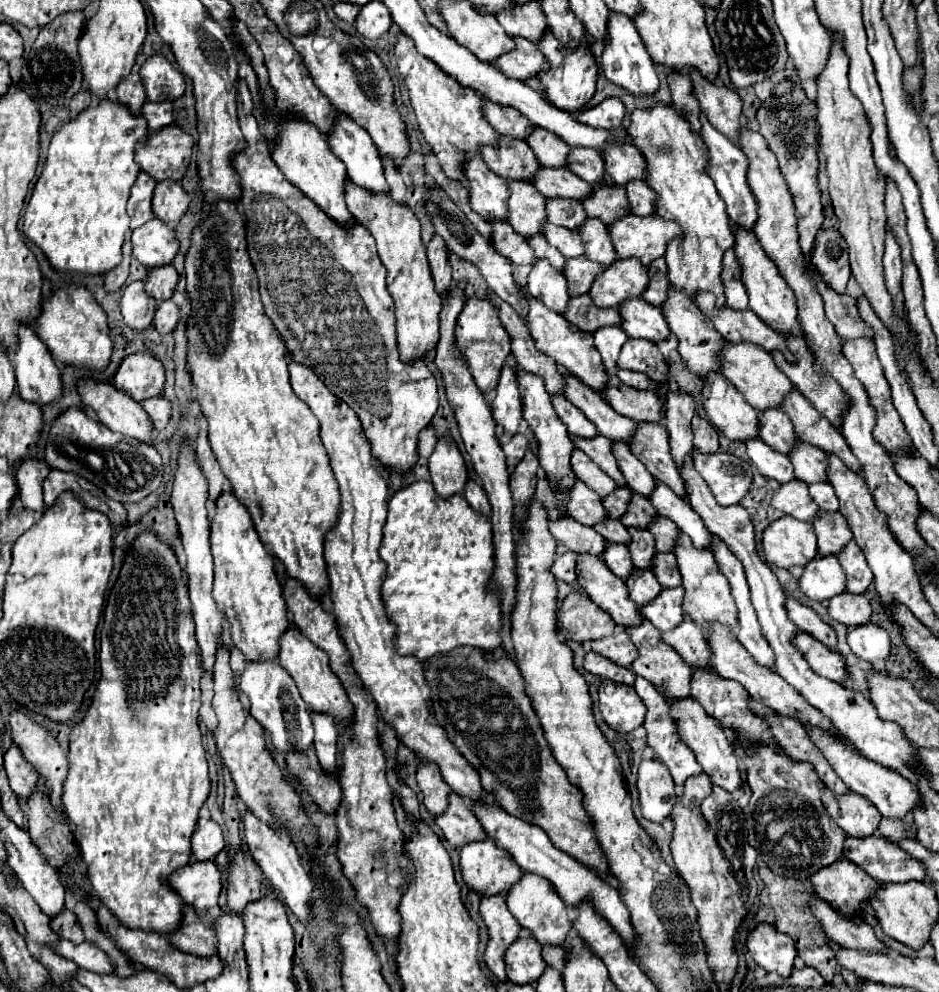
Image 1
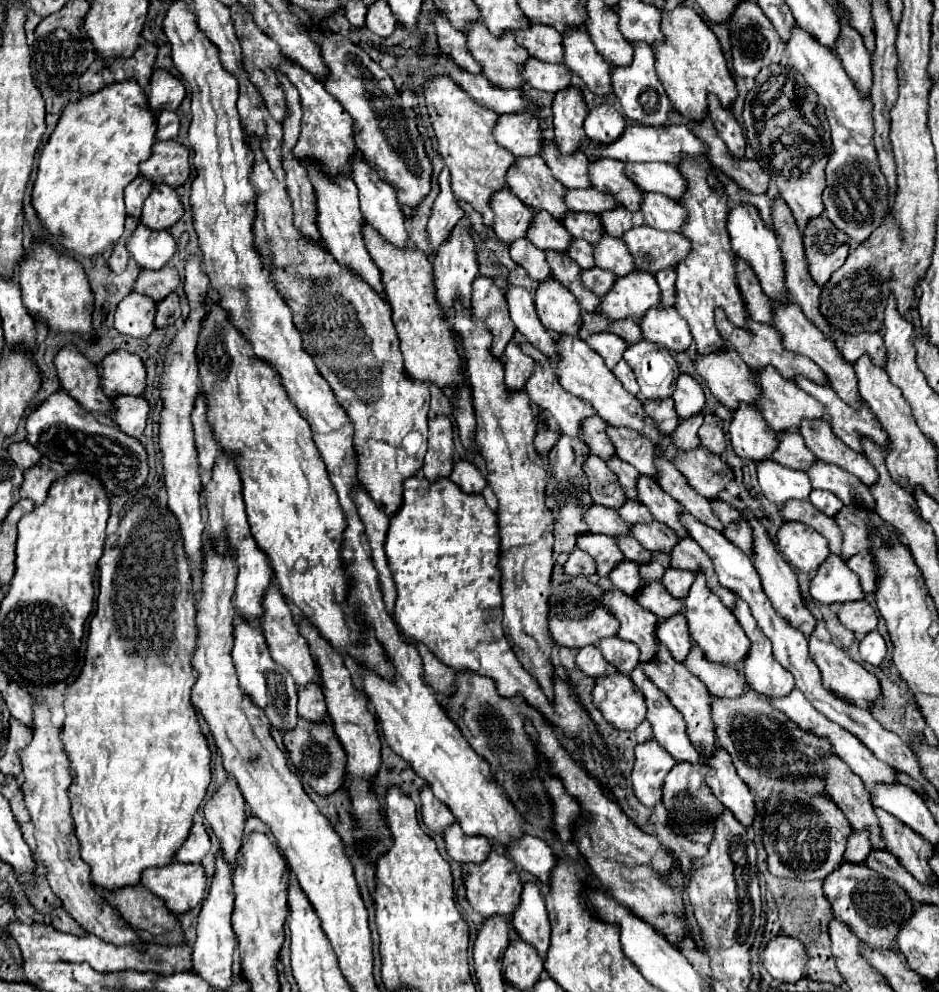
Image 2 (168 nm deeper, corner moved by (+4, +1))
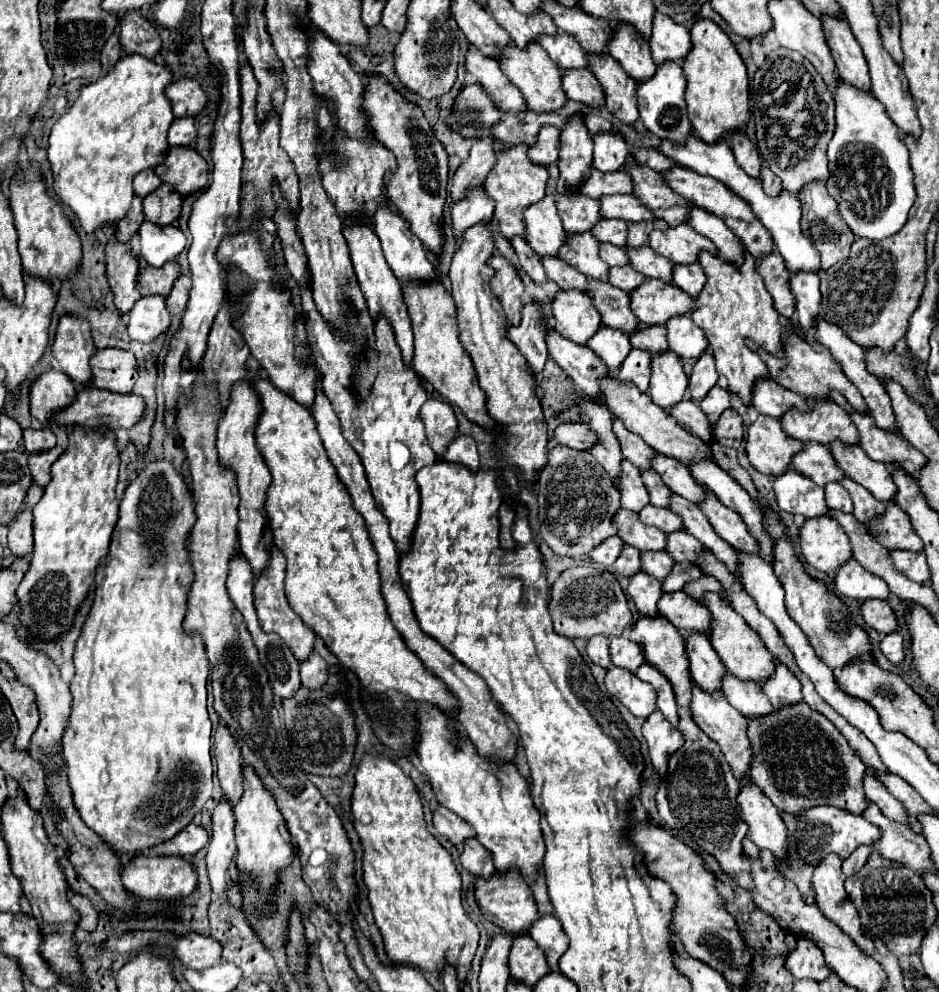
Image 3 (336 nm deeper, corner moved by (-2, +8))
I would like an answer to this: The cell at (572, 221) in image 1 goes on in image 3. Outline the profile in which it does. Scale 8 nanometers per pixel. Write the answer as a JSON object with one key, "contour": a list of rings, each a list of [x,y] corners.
{"contour":[[[600,220],[596,228],[592,228],[592,234],[600,242],[610,242],[614,246],[626,246],[626,236],[628,236],[628,226],[624,220]]]}

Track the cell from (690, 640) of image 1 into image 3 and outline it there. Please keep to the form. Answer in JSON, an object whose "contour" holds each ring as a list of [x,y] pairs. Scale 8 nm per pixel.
{"contour":[[[734,676],[724,678],[724,694],[728,702],[740,710],[748,720],[762,718],[766,714],[774,712],[774,706],[770,704],[768,696],[764,696],[762,688],[756,682],[744,682]]]}

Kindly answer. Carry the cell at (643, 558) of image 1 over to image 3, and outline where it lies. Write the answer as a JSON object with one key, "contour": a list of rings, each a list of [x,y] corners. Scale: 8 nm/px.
{"contour":[[[676,564],[674,570],[670,572],[670,576],[662,582],[662,588],[664,588],[664,592],[684,590],[684,584],[688,584],[688,580],[698,580],[700,576],[702,576],[702,572],[696,566],[684,568],[682,564]]]}

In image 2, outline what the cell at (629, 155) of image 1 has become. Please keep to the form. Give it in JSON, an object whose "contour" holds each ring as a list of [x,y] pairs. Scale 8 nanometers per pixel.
{"contour":[[[624,163],[624,175],[642,191],[664,193],[670,199],[680,199],[686,191],[686,181],[670,163]]]}

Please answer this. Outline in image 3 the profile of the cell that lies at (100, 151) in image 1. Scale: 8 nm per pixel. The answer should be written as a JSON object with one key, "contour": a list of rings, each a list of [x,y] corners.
{"contour":[[[126,54],[114,64],[114,68],[108,74],[84,86],[74,106],[52,126],[48,160],[54,172],[54,192],[64,204],[68,204],[74,210],[86,232],[96,230],[104,222],[122,220],[134,196],[132,178],[140,170],[154,168],[164,162],[166,152],[170,148],[166,136],[174,120],[170,100],[164,94],[168,82],[174,82],[168,64],[144,60],[144,56],[140,54]]]}

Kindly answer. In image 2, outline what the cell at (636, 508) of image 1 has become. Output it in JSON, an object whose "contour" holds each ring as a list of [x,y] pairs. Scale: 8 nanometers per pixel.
{"contour":[[[656,519],[650,521],[650,523],[644,523],[644,525],[640,525],[640,523],[632,525],[630,533],[648,551],[670,553],[670,547],[674,547],[674,543],[678,543],[678,535],[674,535],[674,531],[670,531],[670,527],[666,527],[664,523],[658,523]]]}

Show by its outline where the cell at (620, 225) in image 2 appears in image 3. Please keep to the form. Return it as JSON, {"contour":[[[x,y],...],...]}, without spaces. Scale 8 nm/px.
{"contour":[[[652,220],[652,222],[632,222],[628,224],[628,246],[640,248],[648,244],[648,232],[652,230],[664,230],[668,228],[668,224],[664,220]]]}

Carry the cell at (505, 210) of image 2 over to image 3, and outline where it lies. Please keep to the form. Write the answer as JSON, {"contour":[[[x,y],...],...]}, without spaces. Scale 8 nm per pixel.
{"contour":[[[558,162],[546,168],[551,176],[546,188],[546,198],[530,206],[524,212],[524,220],[528,228],[528,244],[532,246],[532,250],[538,252],[538,256],[542,258],[558,258],[558,250],[566,244],[566,230],[562,228],[562,220],[558,216],[553,196],[559,178]]]}

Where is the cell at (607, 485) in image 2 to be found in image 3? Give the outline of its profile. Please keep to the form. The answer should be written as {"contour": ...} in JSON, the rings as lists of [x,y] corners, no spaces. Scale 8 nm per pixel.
{"contour":[[[624,460],[622,464],[622,476],[620,476],[618,490],[622,494],[622,508],[626,510],[640,512],[640,508],[650,504],[650,496],[648,496],[648,490],[644,488],[640,470],[628,460]]]}

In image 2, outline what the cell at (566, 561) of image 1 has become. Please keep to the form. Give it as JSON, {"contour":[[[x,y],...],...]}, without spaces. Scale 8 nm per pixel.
{"contour":[[[574,549],[568,557],[568,561],[564,563],[564,573],[570,577],[590,577],[596,573],[596,563],[590,555],[586,555],[580,549]]]}

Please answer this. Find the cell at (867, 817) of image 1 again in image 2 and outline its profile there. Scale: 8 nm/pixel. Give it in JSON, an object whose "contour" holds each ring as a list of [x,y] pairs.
{"contour":[[[854,831],[850,833],[848,839],[848,847],[844,853],[844,861],[852,861],[852,863],[862,863],[866,859],[866,855],[870,853],[870,839],[866,839],[866,831]]]}

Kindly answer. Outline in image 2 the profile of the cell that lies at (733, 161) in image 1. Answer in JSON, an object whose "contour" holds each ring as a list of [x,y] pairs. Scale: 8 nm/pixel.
{"contour":[[[730,203],[730,215],[726,219],[726,229],[728,229],[728,235],[732,239],[734,253],[740,259],[746,259],[746,263],[750,263],[764,293],[768,297],[788,297],[786,287],[784,287],[784,277],[782,277],[784,265],[782,265],[782,255],[778,249],[776,235],[772,233],[772,229],[766,227],[766,223],[762,223],[758,209],[750,207],[748,203]]]}

